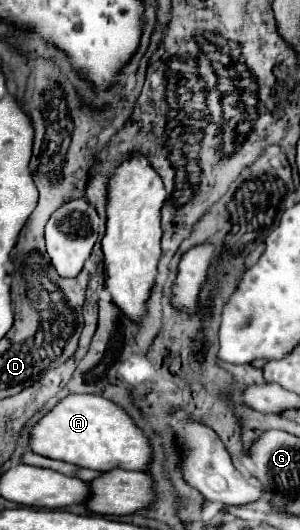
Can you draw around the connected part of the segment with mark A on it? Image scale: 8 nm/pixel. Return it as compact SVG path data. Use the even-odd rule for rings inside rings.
M72 394L72 396L64 398L60 404L56 404L56 408L52 408L34 426L30 442L32 442L34 454L70 462L80 468L100 470L100 472L108 472L108 470L116 470L116 468L146 472L152 464L152 444L150 444L150 438L144 434L144 430L134 424L132 416L122 406L118 406L112 400L106 400L102 396L96 396L96 394Z

